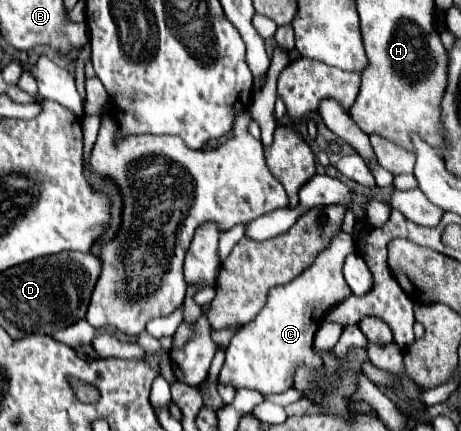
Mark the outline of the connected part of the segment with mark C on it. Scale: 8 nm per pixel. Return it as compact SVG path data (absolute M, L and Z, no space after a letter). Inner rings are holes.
M341 232L303 274L285 286L271 288L263 310L231 338L219 382L231 382L237 388L251 388L263 394L281 394L293 386L297 368L307 366L311 370L321 370L323 358L313 348L313 336L323 316L351 296L351 288L343 278L343 262L353 252L353 238Z

